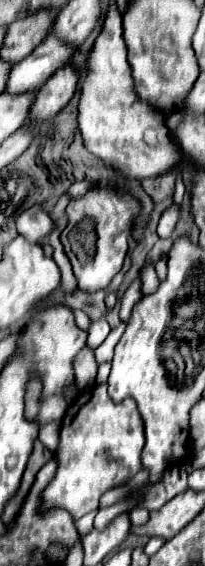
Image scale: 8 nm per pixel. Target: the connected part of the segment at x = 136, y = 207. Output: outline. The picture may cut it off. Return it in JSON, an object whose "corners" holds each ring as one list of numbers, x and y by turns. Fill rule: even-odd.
{"corners":[[93,188,85,196,73,198,69,202,69,206,67,206,69,226,61,234,61,242,65,246,67,258,71,260,73,274,75,274,77,286,81,290,85,290,89,294,93,294,97,290,105,290,109,286,109,282,115,278,115,274,121,270,123,260,125,260,125,254,127,254,127,246,129,246,127,240,129,240,129,234,131,234,131,228,133,228,133,222,135,222,139,210,141,210,139,200,135,200,129,194,119,194,113,188,105,188,105,190,103,188],[81,218,91,218,97,224,95,226,97,228,97,252,91,258,81,258,75,252,71,252,71,244,69,244,69,238,67,238,67,234,75,228,75,224]]}

